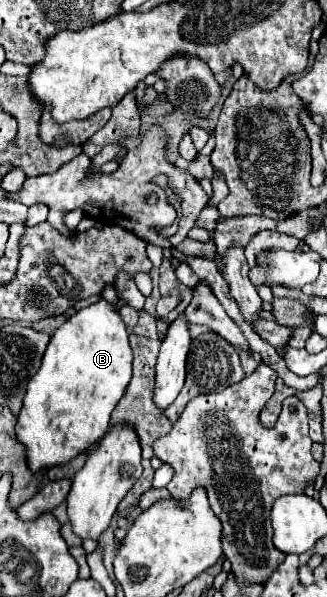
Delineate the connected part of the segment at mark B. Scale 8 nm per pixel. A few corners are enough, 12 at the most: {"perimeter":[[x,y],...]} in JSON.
{"perimeter":[[100,299],[52,335],[16,421],[32,473],[104,437],[132,377]]}

